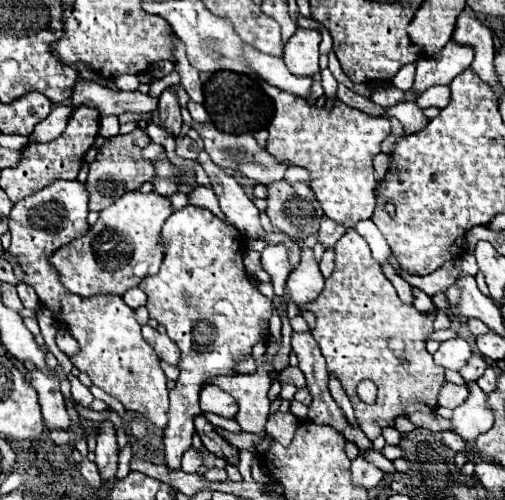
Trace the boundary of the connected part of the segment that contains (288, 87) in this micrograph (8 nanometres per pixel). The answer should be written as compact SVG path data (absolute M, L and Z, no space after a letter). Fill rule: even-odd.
M246 46L246 58L252 66L252 70L258 74L258 78L266 80L272 86L278 86L290 94L308 98L310 96L310 86L312 78L302 78L294 76L282 58L274 58L268 54L262 54L260 50L254 50L254 46Z

